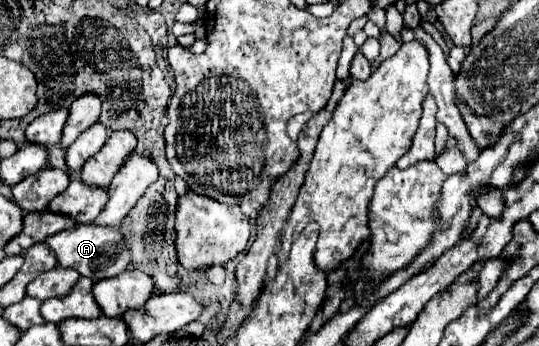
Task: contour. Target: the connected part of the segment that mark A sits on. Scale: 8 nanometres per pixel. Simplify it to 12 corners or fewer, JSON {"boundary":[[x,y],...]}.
{"boundary":[[76,224],[46,242],[94,282],[132,262],[118,228]]}

